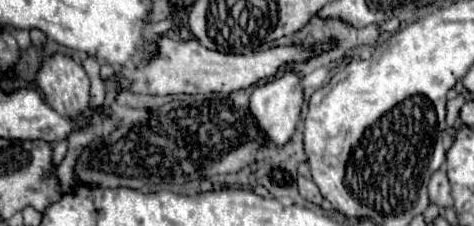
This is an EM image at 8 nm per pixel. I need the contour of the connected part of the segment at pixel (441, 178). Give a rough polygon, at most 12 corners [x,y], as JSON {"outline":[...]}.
{"outline":[[445,167],[429,181],[429,199],[441,209],[453,205]]}

